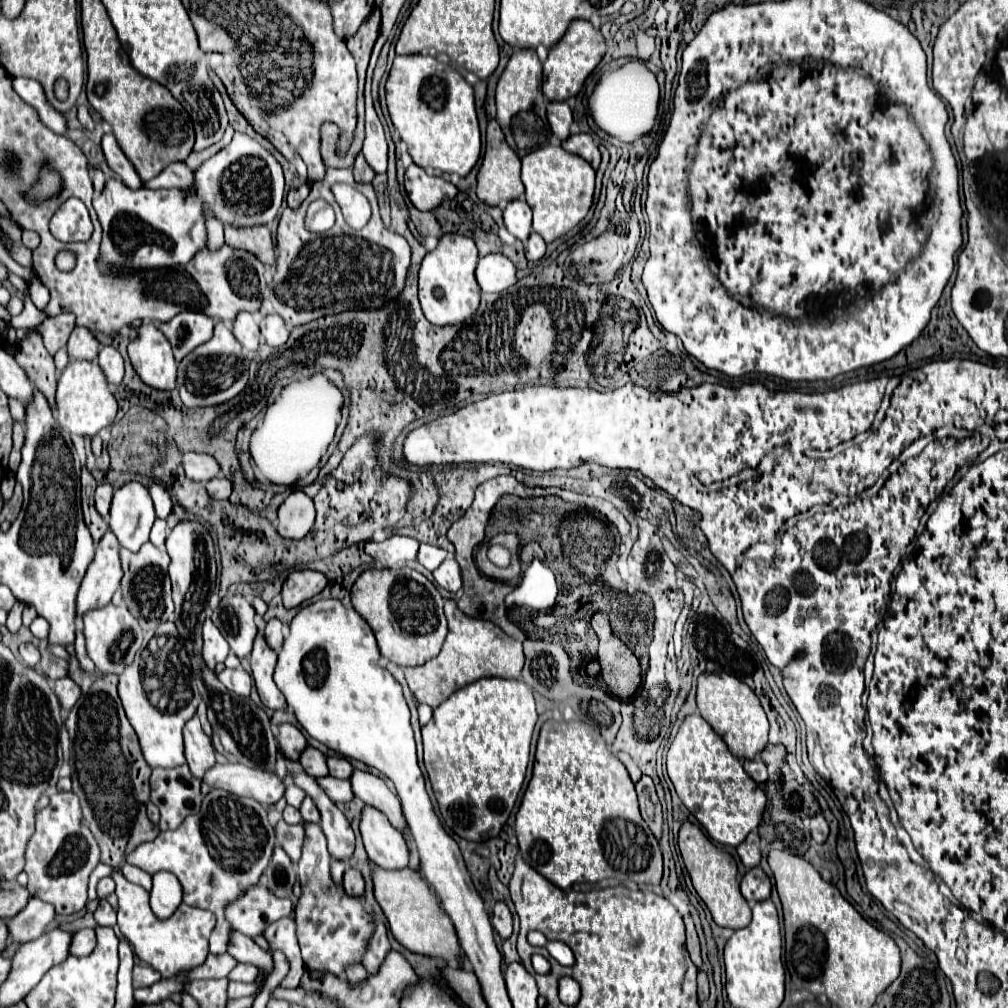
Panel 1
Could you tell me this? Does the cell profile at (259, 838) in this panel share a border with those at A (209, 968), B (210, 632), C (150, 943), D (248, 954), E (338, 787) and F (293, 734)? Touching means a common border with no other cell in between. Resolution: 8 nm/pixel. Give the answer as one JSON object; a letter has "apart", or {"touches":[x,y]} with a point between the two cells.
{"A":{"touches":[217,953]},"B":"apart","C":{"touches":[208,911]},"D":{"touches":[227,941]},"E":"apart","F":"apart"}

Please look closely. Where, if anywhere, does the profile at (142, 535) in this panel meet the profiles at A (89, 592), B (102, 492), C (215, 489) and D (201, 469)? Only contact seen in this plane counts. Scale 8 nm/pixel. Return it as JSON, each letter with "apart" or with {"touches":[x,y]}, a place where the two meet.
{"A":{"touches":[115,536]},"B":{"touches":[110,505]},"C":"apart","D":"apart"}

